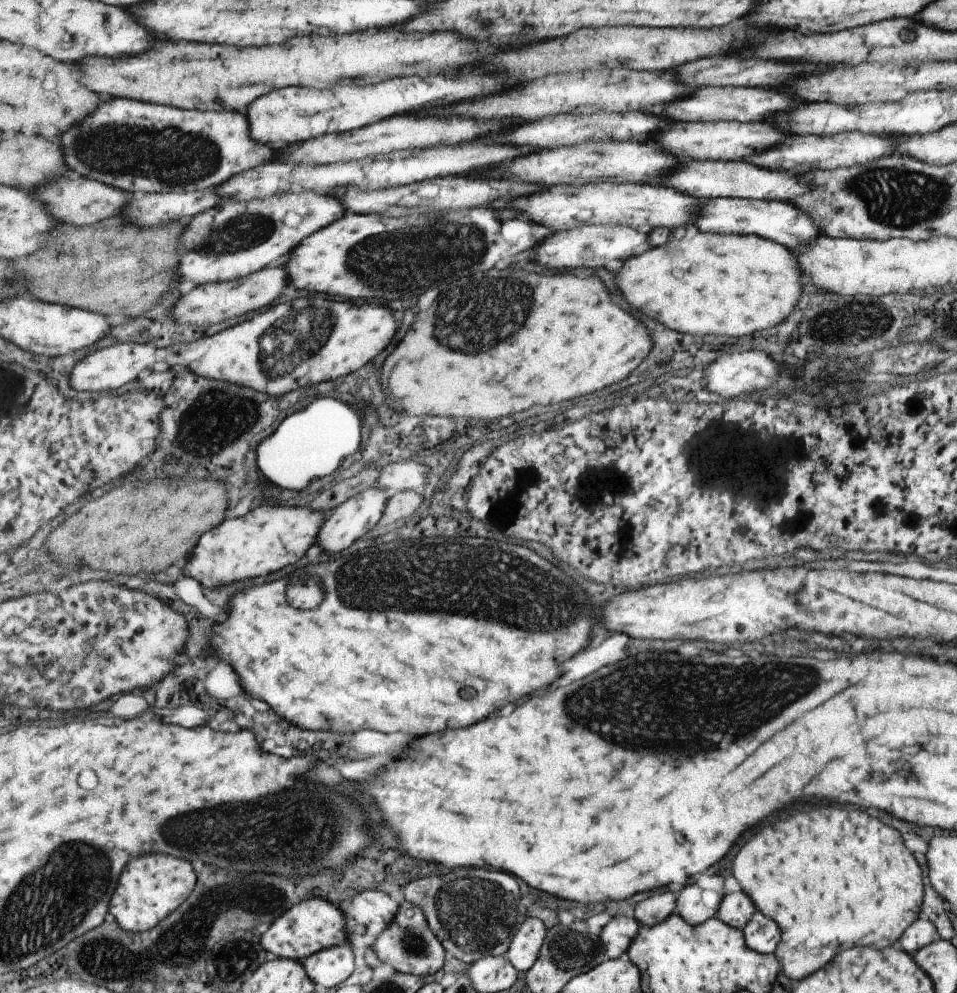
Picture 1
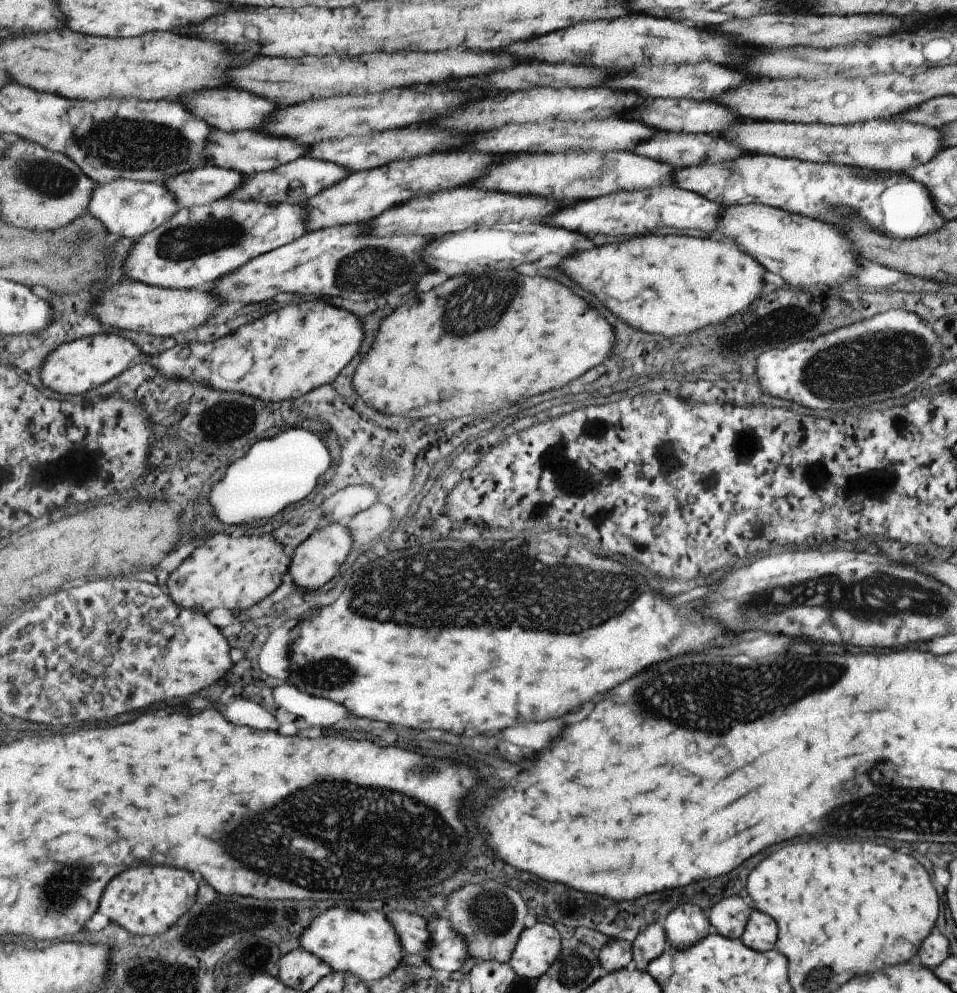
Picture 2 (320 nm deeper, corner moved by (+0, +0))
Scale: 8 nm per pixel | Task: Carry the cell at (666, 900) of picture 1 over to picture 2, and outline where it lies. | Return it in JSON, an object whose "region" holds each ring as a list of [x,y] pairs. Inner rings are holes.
{"region":[[[653,923],[642,930],[633,941],[633,968],[648,971],[649,965],[657,960],[669,947],[666,930],[659,923]]]}

